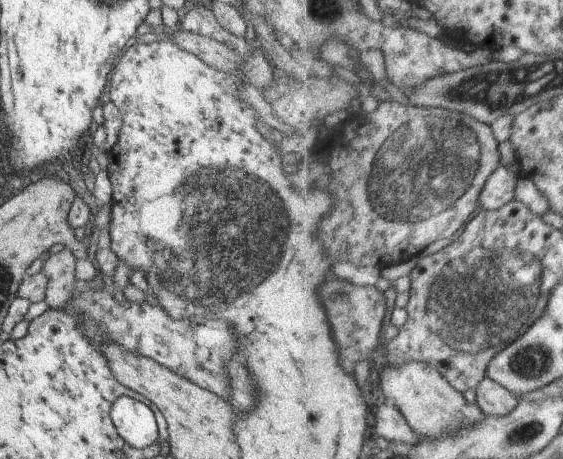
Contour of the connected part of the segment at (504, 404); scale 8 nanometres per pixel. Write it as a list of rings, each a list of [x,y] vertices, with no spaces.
[[[486,376],[476,388],[476,403],[487,415],[505,416],[515,410],[517,395]]]

